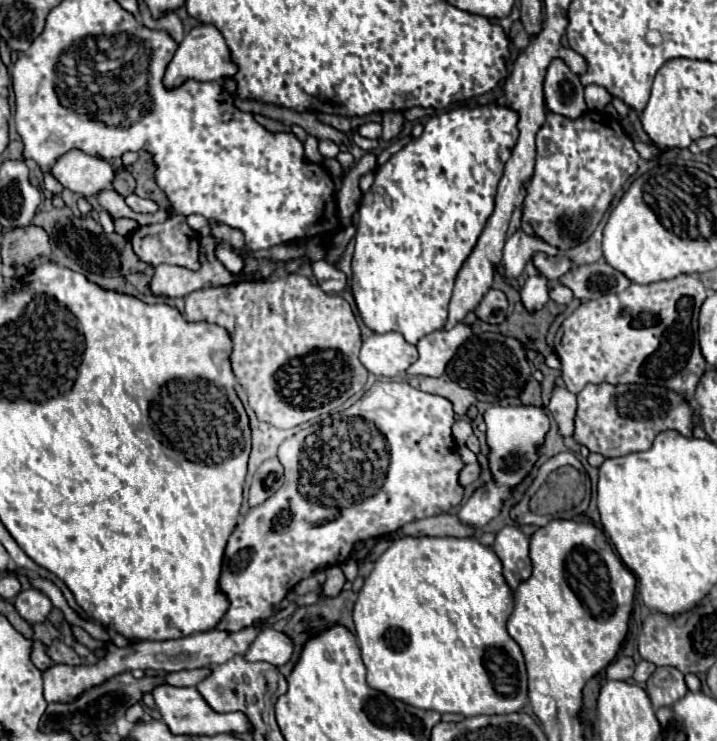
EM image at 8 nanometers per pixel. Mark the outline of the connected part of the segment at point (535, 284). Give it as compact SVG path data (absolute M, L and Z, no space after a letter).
M534 275L528 277L528 281L524 283L524 289L520 293L522 303L528 311L538 311L544 307L544 303L548 301L548 279L544 275Z

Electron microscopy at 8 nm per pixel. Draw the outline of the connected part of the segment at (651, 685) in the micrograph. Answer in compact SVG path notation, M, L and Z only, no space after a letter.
M658 667L654 675L646 683L646 691L654 709L668 707L680 697L686 695L688 687L684 683L684 675L674 667Z

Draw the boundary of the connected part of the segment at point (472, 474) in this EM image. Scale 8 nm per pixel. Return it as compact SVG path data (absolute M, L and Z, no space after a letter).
M476 463L476 465L466 465L466 467L462 469L462 473L460 473L460 483L462 483L464 487L470 487L474 481L478 481L478 477L480 477L480 463Z

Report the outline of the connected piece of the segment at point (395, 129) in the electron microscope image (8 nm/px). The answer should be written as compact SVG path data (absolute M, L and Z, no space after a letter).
M388 111L388 113L384 113L384 119L382 119L384 135L382 135L382 139L384 139L384 141L390 141L392 137L396 137L396 135L402 131L402 125L404 125L402 113L398 113L398 111Z

